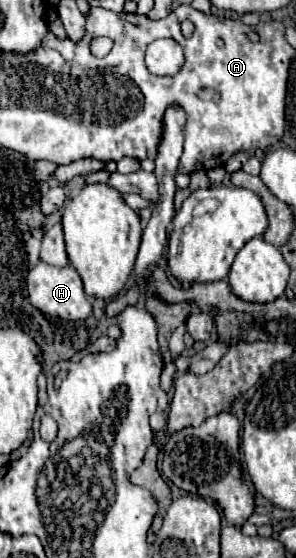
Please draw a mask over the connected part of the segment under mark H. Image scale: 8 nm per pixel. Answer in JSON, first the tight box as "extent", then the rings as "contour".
{"extent":[26,262,92,322],"contour":[[[38,262],[30,270],[26,284],[28,284],[30,304],[36,306],[48,318],[60,318],[60,320],[70,320],[70,322],[86,322],[92,316],[92,304],[88,302],[86,294],[84,294],[82,278],[72,266],[58,268],[58,266],[50,266],[46,262]]]}

